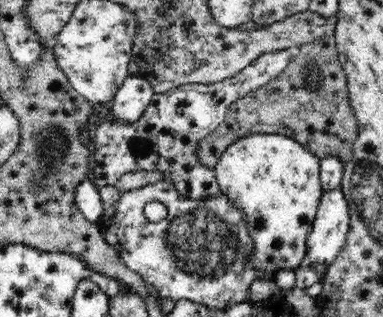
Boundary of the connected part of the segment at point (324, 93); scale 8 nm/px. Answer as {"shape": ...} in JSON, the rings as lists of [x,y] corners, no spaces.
{"shape":[[[325,36],[313,42],[303,44],[296,48],[295,56],[291,62],[275,78],[263,86],[252,90],[243,98],[232,102],[227,107],[223,123],[211,134],[198,142],[196,156],[198,161],[206,168],[214,168],[219,158],[233,142],[251,134],[283,134],[295,139],[305,149],[310,150],[315,156],[323,158],[329,155],[337,156],[343,164],[349,164],[353,158],[353,146],[358,134],[358,121],[348,95],[348,82],[339,57],[336,56],[336,40],[334,36]]]}

